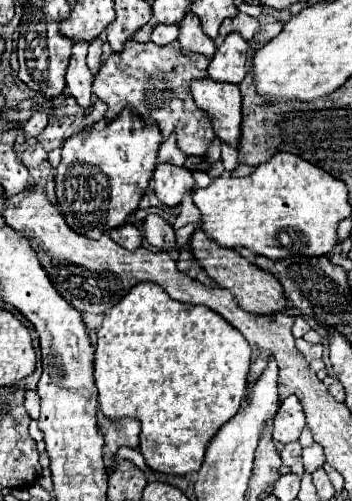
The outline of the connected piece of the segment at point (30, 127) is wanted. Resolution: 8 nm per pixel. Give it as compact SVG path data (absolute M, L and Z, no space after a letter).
M41 111L33 113L33 117L31 117L31 119L25 123L25 127L23 127L23 135L25 135L25 139L39 137L41 131L45 129L45 125L47 125L47 115L41 113Z

